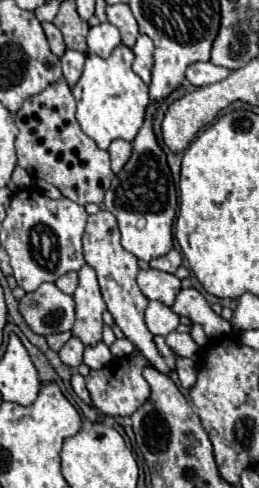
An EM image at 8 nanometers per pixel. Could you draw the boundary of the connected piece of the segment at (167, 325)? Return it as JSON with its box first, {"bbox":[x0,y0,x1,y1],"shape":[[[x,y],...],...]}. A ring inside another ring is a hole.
{"bbox":[145,301,179,335],"shape":[[[149,301],[145,309],[145,323],[153,335],[167,335],[177,329],[179,315],[175,315],[171,307],[163,305],[161,301]]]}

